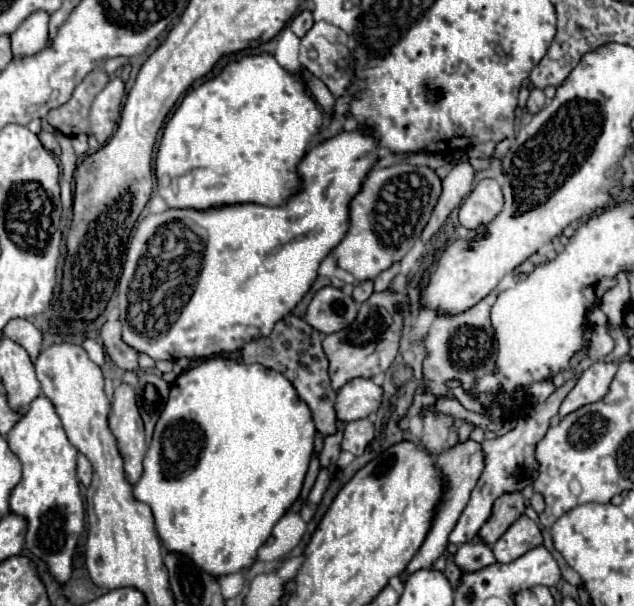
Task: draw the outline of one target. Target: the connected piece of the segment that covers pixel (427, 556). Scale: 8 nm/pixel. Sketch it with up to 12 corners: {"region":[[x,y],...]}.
{"region":[[467,438],[437,454],[447,484],[431,532],[407,574],[431,568],[483,472]]}

